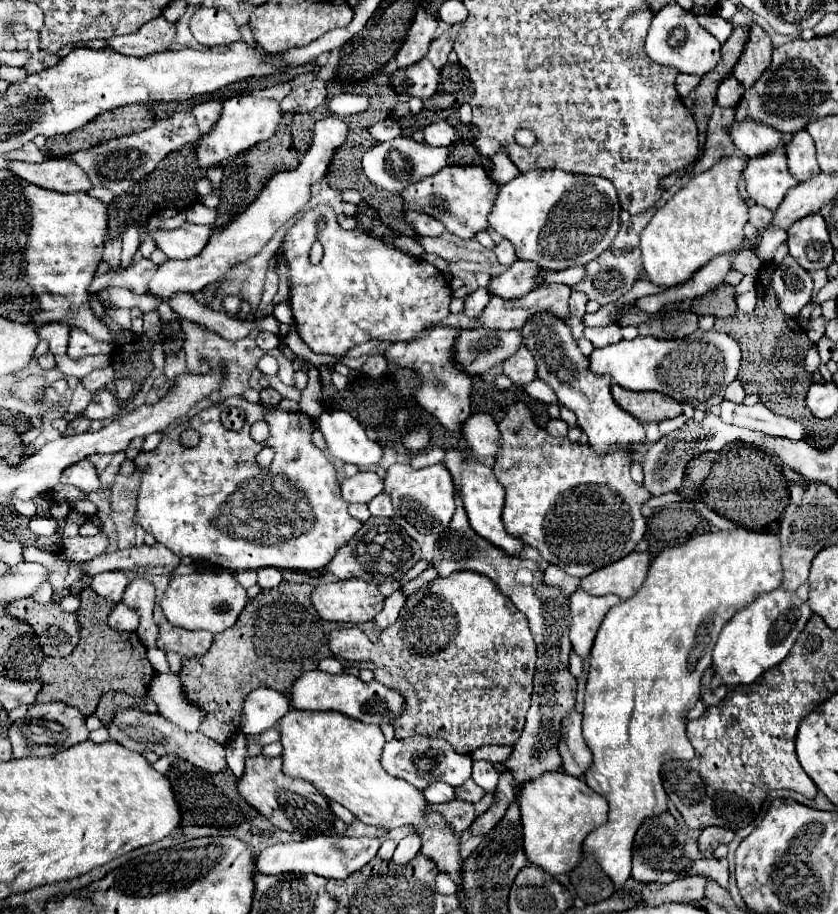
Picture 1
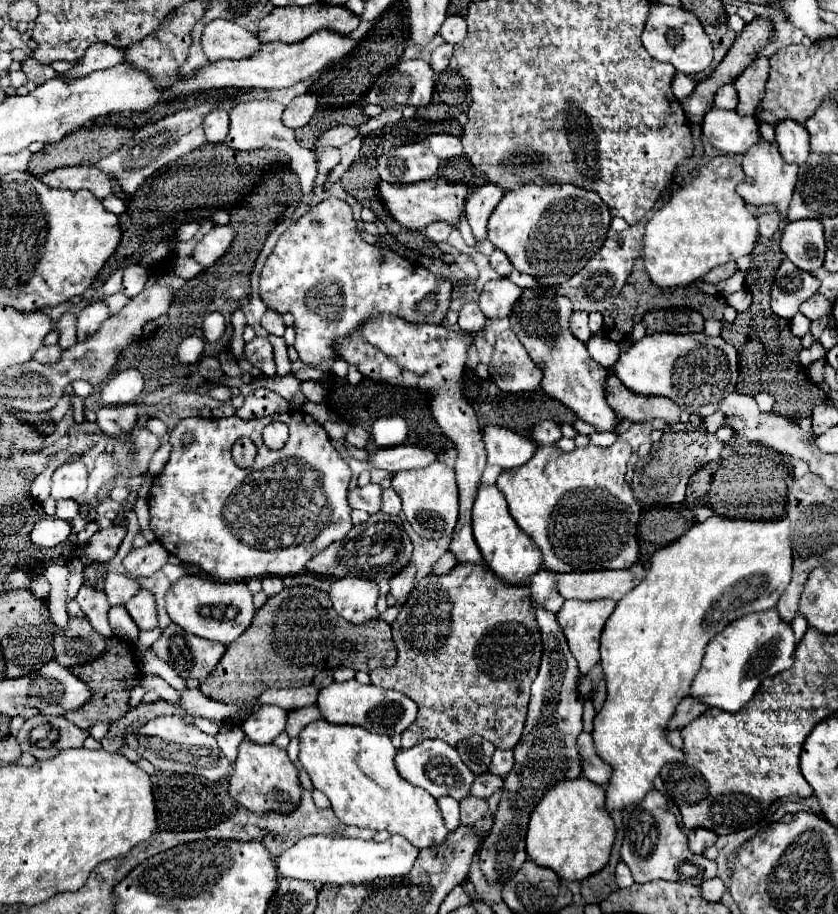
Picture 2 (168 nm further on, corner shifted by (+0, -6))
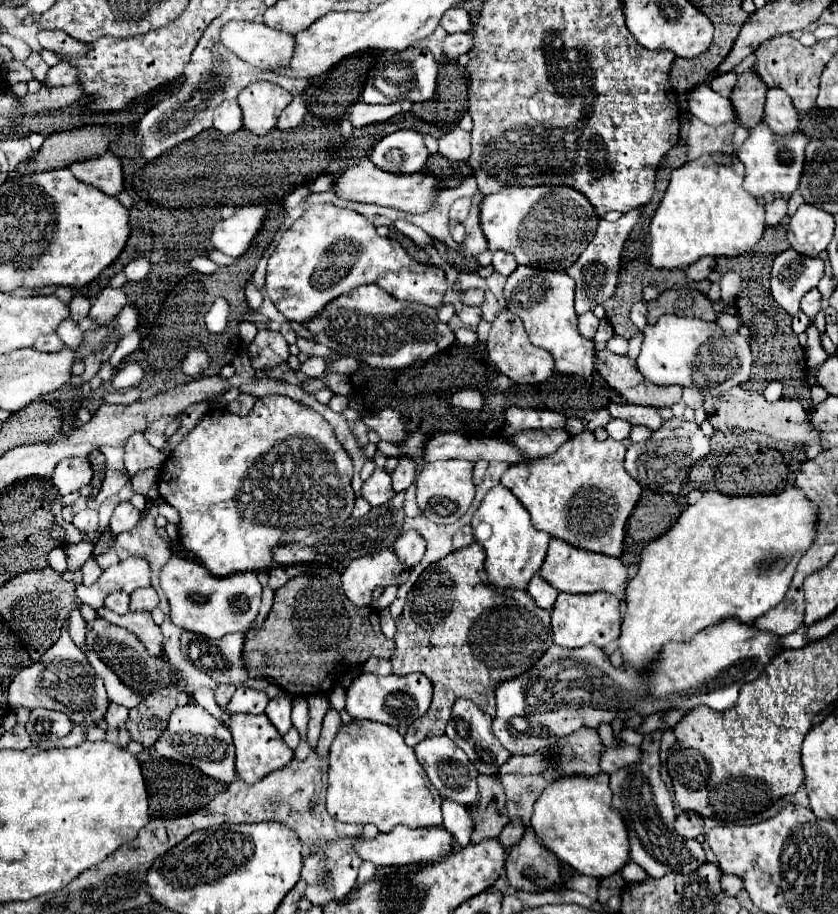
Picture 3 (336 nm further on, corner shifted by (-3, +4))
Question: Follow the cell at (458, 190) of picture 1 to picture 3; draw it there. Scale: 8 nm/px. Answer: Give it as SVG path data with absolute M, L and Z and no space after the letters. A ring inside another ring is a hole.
M369 159L349 165L339 175L333 177L333 189L337 197L347 199L347 201L357 201L357 203L375 203L383 207L393 207L401 209L407 213L425 213L431 205L431 201L437 195L435 179L423 173L413 173L413 175L393 175L377 169Z

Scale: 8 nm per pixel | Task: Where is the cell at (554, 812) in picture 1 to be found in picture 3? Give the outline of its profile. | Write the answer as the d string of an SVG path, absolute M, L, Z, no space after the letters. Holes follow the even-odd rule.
M609 775L597 777L561 777L549 785L531 817L531 827L537 839L549 847L559 861L569 865L573 871L603 879L621 871L629 863L629 837L621 813L613 809L613 791L609 787Z

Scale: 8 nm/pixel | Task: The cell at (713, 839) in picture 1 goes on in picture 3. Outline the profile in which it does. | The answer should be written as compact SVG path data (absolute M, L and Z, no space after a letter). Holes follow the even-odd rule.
M683 811L675 819L675 831L685 839L697 839L703 835L703 819L693 811Z

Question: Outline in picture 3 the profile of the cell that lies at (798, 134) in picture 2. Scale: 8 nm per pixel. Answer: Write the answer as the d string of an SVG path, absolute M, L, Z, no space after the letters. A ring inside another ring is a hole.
M767 89L767 101L765 101L765 117L763 121L773 129L773 133L797 133L797 109L793 107L789 95L783 89Z

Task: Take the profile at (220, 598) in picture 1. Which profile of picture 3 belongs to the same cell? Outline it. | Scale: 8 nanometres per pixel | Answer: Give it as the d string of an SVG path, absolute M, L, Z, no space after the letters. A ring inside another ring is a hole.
M171 557L163 565L161 589L171 603L173 625L197 635L205 635L209 639L221 639L227 633L247 631L259 613L263 593L263 587L253 571L215 577L203 565L183 557Z

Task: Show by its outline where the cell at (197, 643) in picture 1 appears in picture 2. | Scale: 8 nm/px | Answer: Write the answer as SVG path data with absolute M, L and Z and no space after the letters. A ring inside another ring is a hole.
M170 623L152 649L160 659L172 665L180 677L204 679L222 659L226 645L194 637Z

